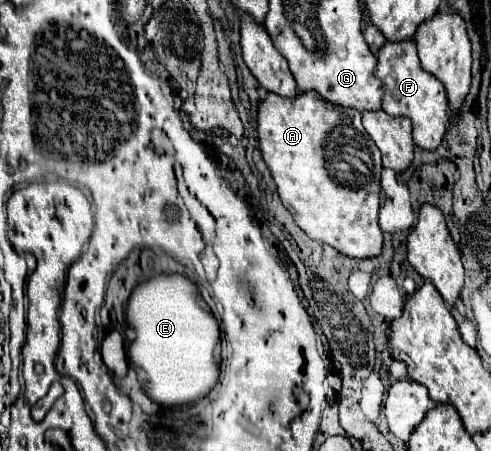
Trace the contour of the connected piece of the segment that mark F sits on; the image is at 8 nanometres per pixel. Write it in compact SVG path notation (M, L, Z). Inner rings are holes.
M412 39L392 43L388 41L378 51L378 65L376 65L376 77L382 79L388 93L384 93L382 109L388 115L404 115L412 119L412 137L414 143L422 149L434 151L448 129L450 123L450 109L448 109L448 97L444 85L432 77L432 73L424 71L418 55L416 55L416 43Z

